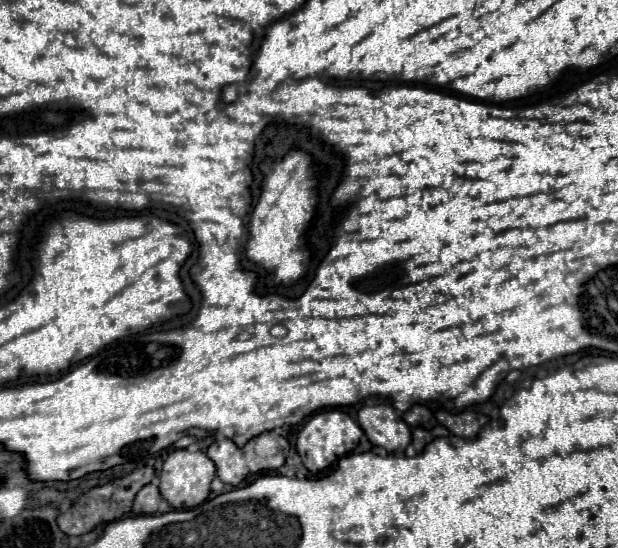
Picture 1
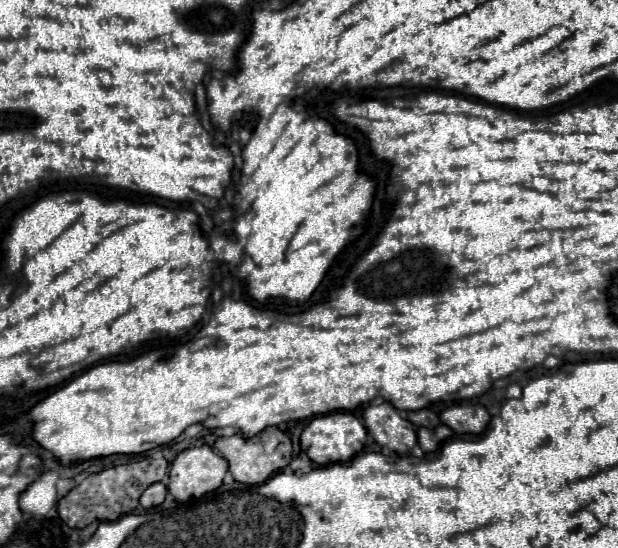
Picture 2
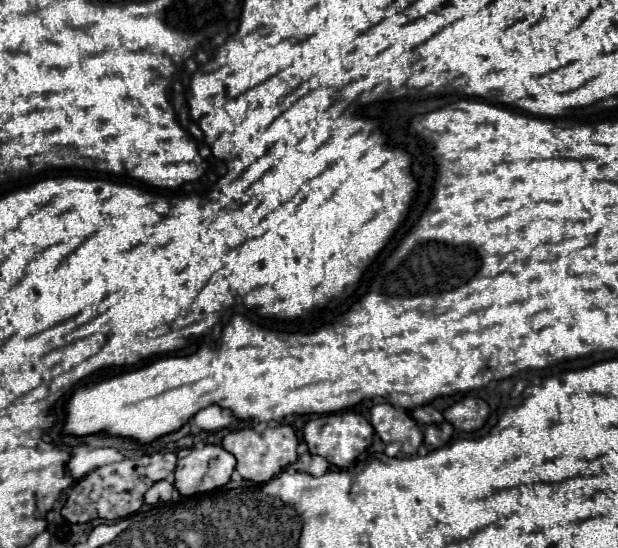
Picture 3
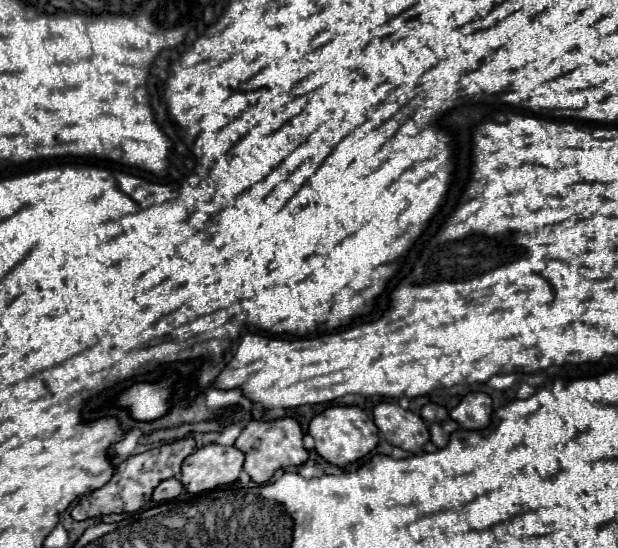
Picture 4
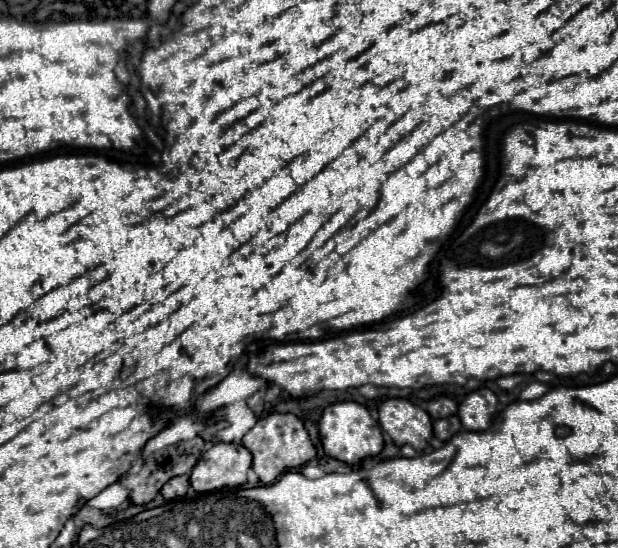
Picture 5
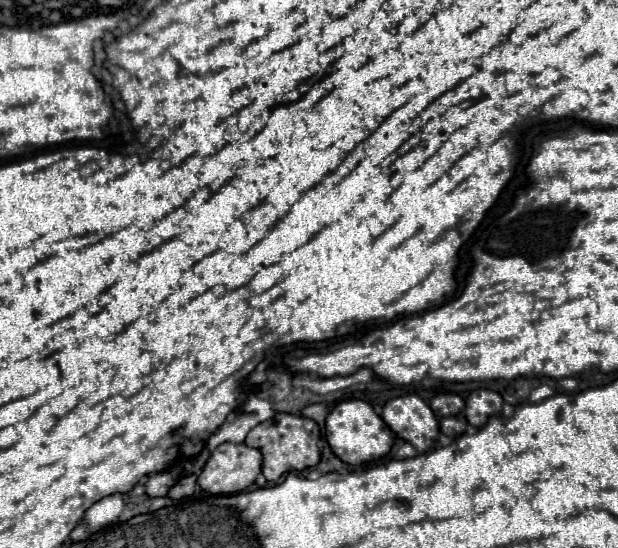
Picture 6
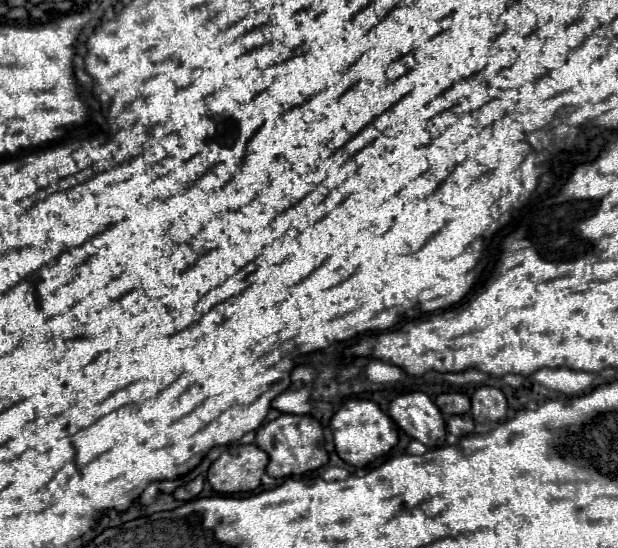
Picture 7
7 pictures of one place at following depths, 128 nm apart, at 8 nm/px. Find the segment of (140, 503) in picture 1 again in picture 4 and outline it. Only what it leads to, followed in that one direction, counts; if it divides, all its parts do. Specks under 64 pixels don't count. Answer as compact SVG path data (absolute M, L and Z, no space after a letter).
M170 478L170 480L164 480L164 482L158 484L158 488L154 490L152 498L154 498L154 501L156 502L171 501L180 496L180 492L182 492L182 484L180 484L180 480Z

